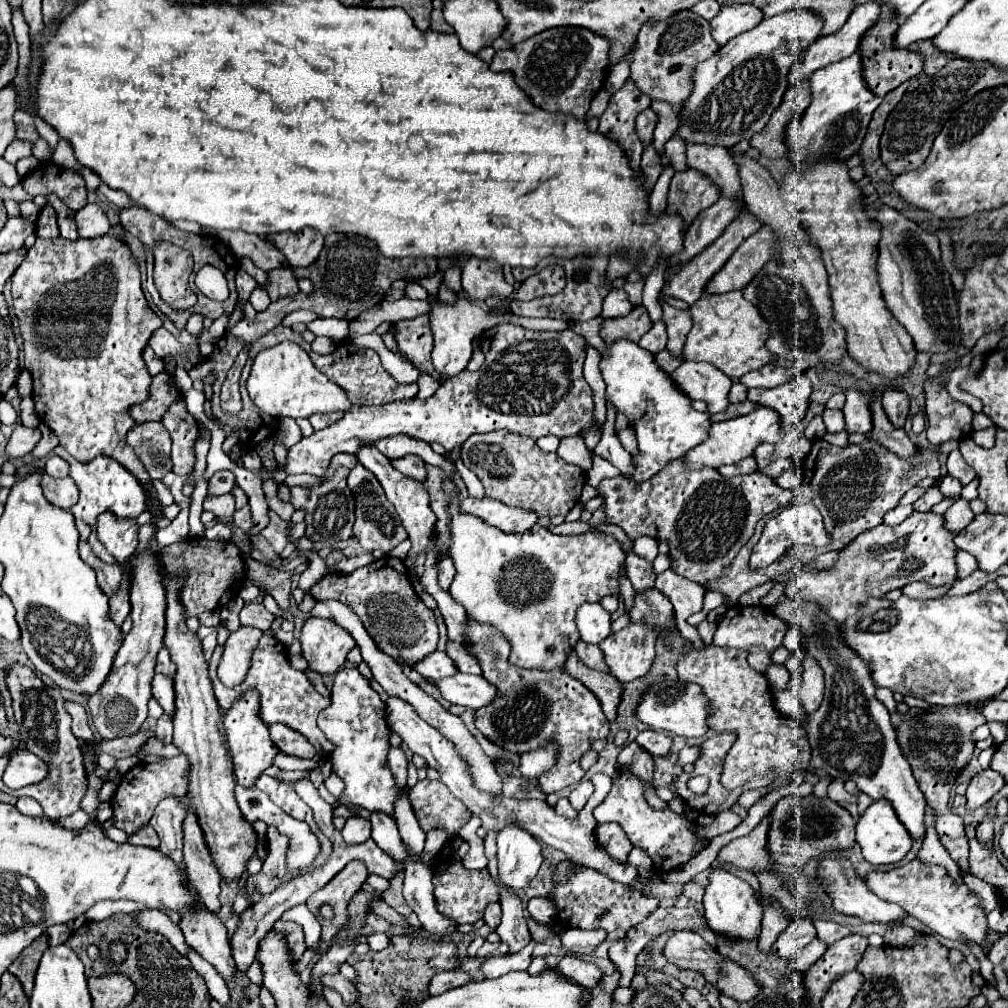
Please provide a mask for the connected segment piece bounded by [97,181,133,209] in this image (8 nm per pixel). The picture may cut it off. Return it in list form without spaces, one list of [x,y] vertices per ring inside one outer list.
[[[101,181],[101,185],[99,185],[99,189],[97,189],[97,191],[99,191],[99,193],[103,193],[103,195],[105,195],[113,205],[117,205],[119,209],[121,209],[121,207],[127,207],[127,205],[131,205],[131,203],[133,203],[125,193],[121,193],[119,189],[111,189],[111,187],[109,187],[107,183],[103,183],[103,181]]]

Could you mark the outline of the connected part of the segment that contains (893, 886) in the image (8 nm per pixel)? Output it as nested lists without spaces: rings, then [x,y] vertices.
[[[911,861],[901,867],[893,867],[889,871],[871,871],[863,877],[865,885],[883,901],[897,903],[903,907],[911,917],[919,919],[931,931],[967,943],[969,939],[977,941],[979,945],[985,941],[987,933],[987,917],[979,905],[979,899],[967,885],[955,885],[953,879],[947,875],[945,867],[927,865],[919,861]]]

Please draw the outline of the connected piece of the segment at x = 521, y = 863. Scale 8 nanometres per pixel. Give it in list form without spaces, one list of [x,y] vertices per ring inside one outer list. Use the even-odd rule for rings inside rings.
[[[515,821],[507,823],[497,835],[497,859],[501,881],[515,891],[527,887],[543,863],[539,841]]]

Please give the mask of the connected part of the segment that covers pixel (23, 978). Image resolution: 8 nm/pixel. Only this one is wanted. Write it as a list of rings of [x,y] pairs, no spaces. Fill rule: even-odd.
[[[41,935],[27,949],[23,949],[23,953],[8,968],[8,971],[21,981],[27,995],[31,995],[31,985],[39,965],[39,957],[45,949],[47,949],[47,937]]]

